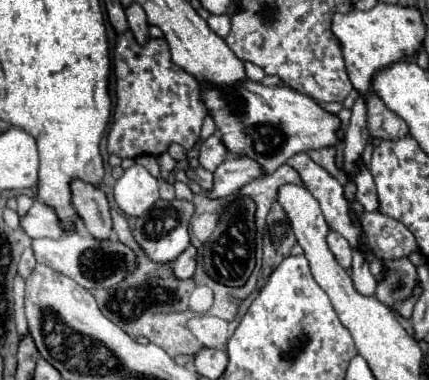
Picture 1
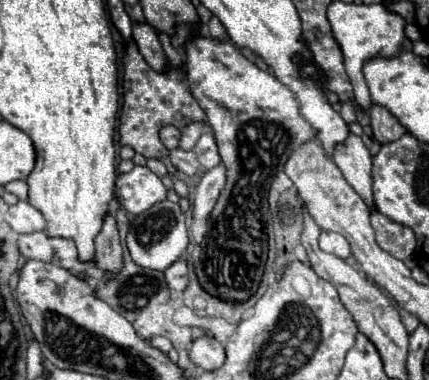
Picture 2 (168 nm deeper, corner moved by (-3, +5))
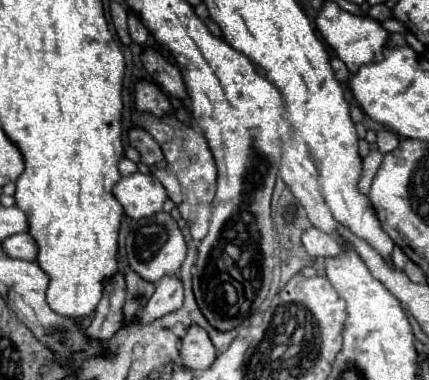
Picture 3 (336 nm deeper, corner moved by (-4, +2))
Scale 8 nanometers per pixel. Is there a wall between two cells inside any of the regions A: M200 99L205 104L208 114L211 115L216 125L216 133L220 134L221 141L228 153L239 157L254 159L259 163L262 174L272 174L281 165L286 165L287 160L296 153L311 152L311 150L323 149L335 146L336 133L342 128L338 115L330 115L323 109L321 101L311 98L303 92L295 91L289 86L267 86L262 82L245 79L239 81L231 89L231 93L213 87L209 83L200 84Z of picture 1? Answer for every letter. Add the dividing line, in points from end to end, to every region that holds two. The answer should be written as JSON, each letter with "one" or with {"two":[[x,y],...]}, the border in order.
{"A":"one"}

